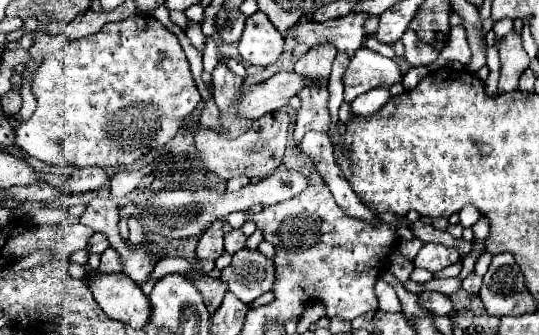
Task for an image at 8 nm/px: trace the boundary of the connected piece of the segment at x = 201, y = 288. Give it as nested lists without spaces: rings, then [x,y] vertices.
[[[200,276],[194,280],[194,286],[198,292],[202,292],[204,296],[204,302],[206,302],[206,308],[210,314],[214,314],[214,310],[222,304],[222,298],[228,290],[226,284],[220,282],[220,278],[210,278],[210,276]]]

